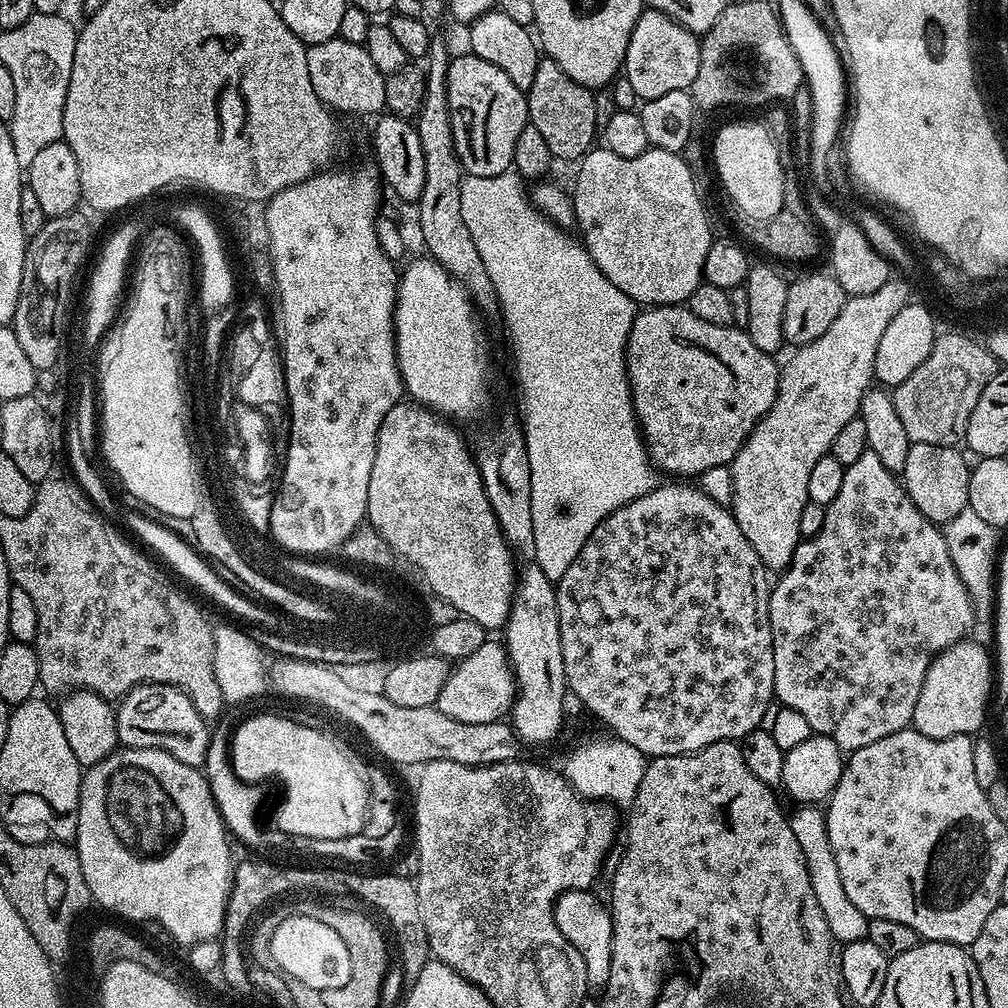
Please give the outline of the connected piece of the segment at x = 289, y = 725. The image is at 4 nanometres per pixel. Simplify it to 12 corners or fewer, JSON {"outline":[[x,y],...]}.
{"outline":[[252,716],[232,740],[240,776],[280,772],[280,824],[364,831],[363,771],[327,736]]}

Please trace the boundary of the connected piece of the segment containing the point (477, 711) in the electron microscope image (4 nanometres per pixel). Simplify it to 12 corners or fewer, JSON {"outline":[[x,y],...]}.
{"outline":[[485,639],[449,671],[435,708],[503,721],[517,694],[503,643]]}

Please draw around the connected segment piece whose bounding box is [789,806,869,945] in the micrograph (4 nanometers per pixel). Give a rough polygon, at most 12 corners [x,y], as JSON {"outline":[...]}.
{"outline":[[823,811],[789,824],[835,943],[868,935],[869,917],[843,889]]}

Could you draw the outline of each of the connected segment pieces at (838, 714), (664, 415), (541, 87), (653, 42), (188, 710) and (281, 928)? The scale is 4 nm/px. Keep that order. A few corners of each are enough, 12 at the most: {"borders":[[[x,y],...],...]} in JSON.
{"borders":[[[864,452],[771,585],[775,699],[848,754],[974,628]],[[687,306],[626,342],[649,461],[731,465],[781,365]],[[541,59],[528,122],[557,161],[597,143],[593,89]],[[645,7],[622,75],[641,101],[691,89],[701,37]],[[139,684],[115,709],[126,748],[203,769],[209,721],[173,684]],[[286,918],[272,964],[320,993],[348,980],[348,955],[322,922]]]}

